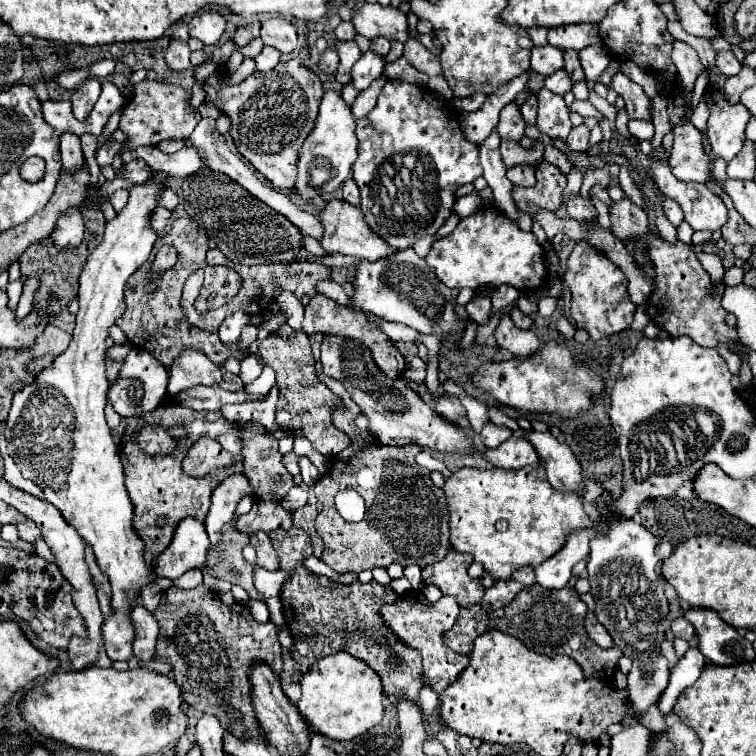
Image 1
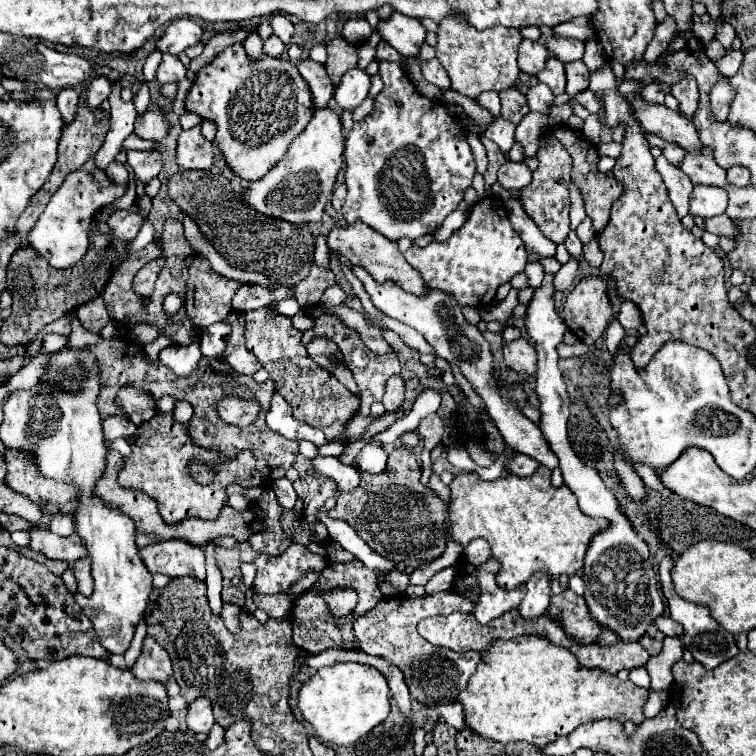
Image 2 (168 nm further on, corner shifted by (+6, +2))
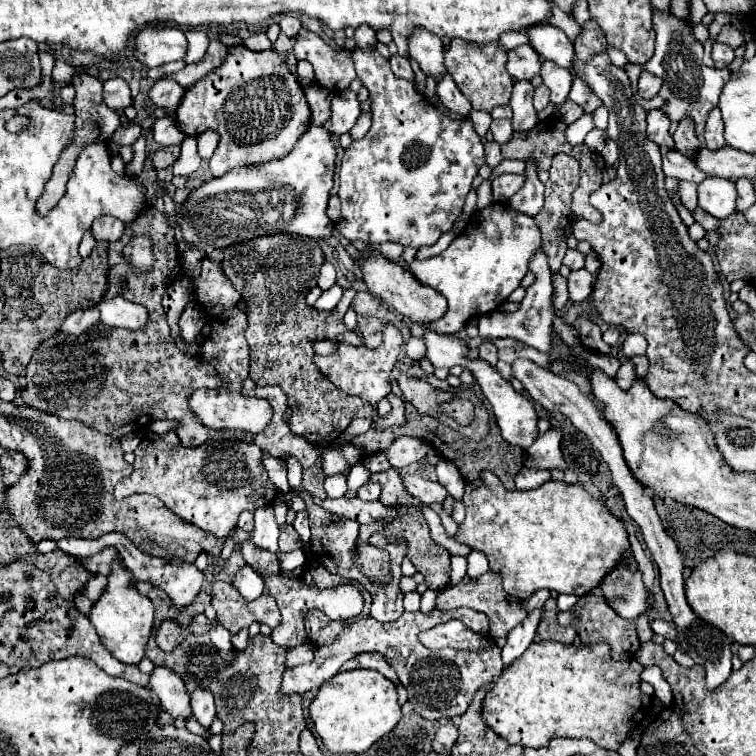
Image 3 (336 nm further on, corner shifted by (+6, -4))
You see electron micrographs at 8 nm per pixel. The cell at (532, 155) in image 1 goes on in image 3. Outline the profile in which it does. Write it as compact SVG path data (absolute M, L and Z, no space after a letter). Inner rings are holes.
M493 120L491 132L493 132L493 140L497 144L507 144L513 136L513 128L511 128L509 120Z

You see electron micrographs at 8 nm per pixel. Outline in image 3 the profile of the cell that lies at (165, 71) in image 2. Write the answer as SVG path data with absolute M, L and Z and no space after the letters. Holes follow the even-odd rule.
M159 78L153 84L149 98L155 106L163 106L167 112L171 112L179 106L183 94L185 94L185 90L173 78Z

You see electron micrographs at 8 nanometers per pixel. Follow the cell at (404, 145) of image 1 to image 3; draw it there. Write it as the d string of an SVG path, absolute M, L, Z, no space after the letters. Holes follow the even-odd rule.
M355 50L353 60L357 78L363 82L363 86L367 86L369 98L373 102L373 124L361 140L353 142L345 150L345 156L341 160L341 218L335 222L335 228L349 242L399 242L413 248L435 244L439 236L447 232L461 214L465 196L471 190L471 182L477 176L477 170L485 164L483 142L473 130L469 118L465 118L463 122L447 118L415 90L413 82L397 78L389 70L389 60L383 58L377 50Z

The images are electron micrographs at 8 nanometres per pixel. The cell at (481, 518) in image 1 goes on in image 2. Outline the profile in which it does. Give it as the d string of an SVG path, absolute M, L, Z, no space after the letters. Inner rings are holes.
M539 466L537 472L527 478L517 478L511 474L491 482L481 480L475 472L459 472L451 484L451 536L461 546L467 546L475 538L487 540L493 558L501 562L497 584L503 588L517 588L521 584L527 584L527 580L535 572L545 572L551 578L559 578L561 574L575 576L583 570L589 540L605 528L609 528L609 522L605 518L589 518L579 510L575 494L565 484L559 488L551 484L551 472L545 466Z

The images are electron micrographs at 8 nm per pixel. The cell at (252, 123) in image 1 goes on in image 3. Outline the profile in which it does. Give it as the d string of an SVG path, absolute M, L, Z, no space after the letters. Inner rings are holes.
M243 44L213 74L191 86L177 108L177 126L183 134L199 136L205 130L215 130L221 136L209 160L211 172L217 178L231 168L259 166L285 158L309 124L311 110L305 92L285 66L285 60L275 50L253 52Z

